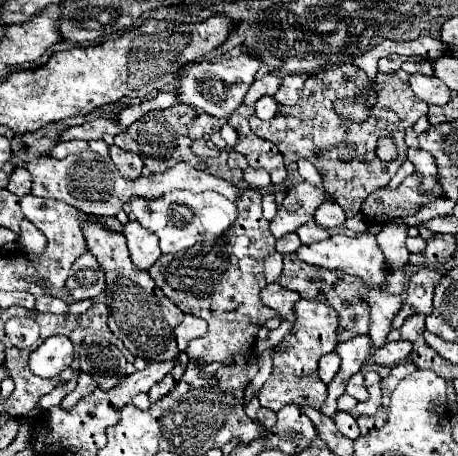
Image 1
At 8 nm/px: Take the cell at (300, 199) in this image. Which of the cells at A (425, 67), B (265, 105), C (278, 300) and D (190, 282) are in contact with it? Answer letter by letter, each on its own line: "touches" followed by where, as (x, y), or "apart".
A: apart
B: apart
C: apart
D: touches (271, 231)

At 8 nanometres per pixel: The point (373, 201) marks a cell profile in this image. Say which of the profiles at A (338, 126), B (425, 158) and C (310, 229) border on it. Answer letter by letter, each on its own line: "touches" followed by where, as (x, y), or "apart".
A: touches (369, 195)
B: touches (421, 175)
C: apart

